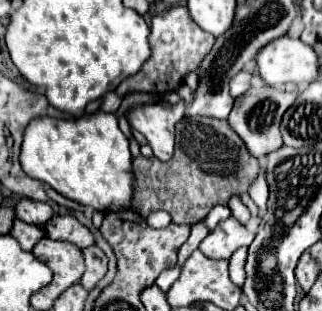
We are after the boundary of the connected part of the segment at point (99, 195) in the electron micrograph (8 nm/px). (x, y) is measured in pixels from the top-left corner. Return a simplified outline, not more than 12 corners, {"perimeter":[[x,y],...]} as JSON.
{"perimeter":[[119,114],[39,116],[27,176],[99,212],[131,206]]}

